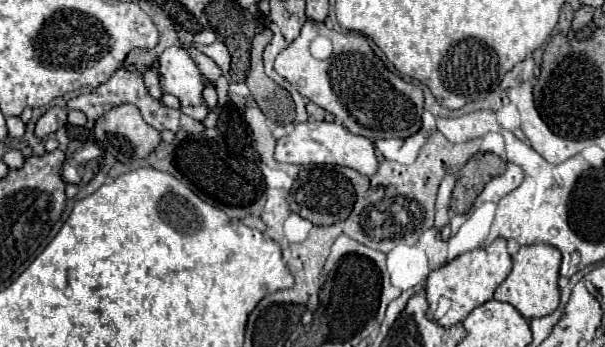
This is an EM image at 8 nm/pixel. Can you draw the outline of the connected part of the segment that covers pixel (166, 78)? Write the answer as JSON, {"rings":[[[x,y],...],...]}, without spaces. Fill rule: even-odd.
{"rings":[[[171,46],[159,56],[159,81],[163,93],[171,93],[181,99],[181,107],[199,105],[203,101],[203,81],[201,71],[189,57],[189,53],[181,47]]]}

